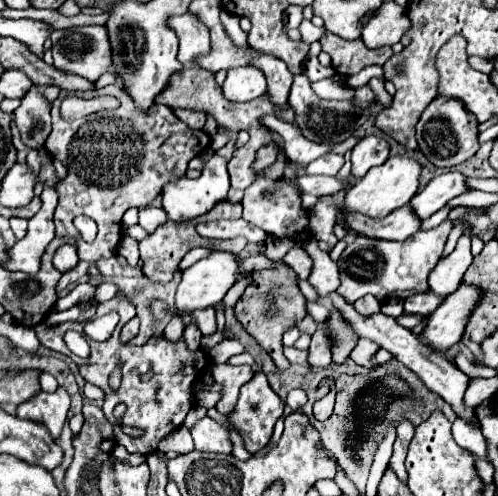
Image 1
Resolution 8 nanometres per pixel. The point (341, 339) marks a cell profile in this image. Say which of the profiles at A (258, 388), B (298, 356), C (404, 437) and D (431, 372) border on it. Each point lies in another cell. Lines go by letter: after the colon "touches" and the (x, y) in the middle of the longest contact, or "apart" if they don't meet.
A: apart
B: apart
C: apart
D: touches (347, 322)

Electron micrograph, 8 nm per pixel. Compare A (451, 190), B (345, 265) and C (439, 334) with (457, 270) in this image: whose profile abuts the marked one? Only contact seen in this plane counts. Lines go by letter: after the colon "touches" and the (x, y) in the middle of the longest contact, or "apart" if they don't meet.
A: apart
B: touches (429, 273)
C: touches (454, 290)

